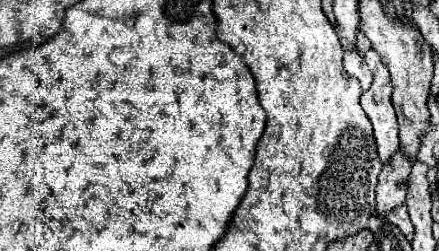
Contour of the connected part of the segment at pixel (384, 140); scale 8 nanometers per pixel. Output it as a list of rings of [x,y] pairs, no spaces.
[[[370,49],[364,55],[364,61],[368,63],[368,67],[374,75],[374,83],[366,93],[362,93],[362,109],[366,111],[366,115],[374,127],[378,157],[382,163],[388,163],[388,159],[392,159],[392,155],[400,149],[398,121],[396,121],[394,107],[392,107],[392,99],[390,99],[390,95],[392,95],[390,73],[374,49]]]

